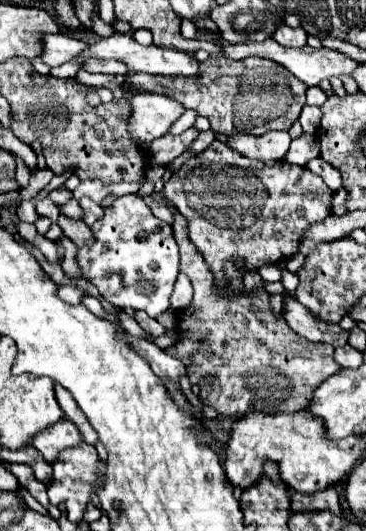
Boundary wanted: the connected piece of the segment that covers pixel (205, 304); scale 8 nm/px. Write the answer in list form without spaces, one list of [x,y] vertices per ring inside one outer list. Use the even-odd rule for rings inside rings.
[[[161,194],[153,196],[165,202],[175,214],[173,234],[181,252],[181,272],[189,276],[195,288],[191,306],[179,310],[177,314],[179,326],[187,330],[187,336],[181,338],[175,346],[167,348],[167,352],[183,360],[185,366],[191,364],[187,374],[191,384],[201,388],[201,402],[215,408],[223,416],[307,410],[317,386],[341,370],[333,358],[333,348],[329,344],[301,340],[301,336],[289,328],[283,310],[275,318],[269,302],[271,294],[265,290],[239,300],[223,300],[213,296],[213,276],[209,276],[209,268],[205,268],[205,262],[201,256],[197,256],[197,248],[189,244],[185,218]],[[205,374],[213,376],[211,386],[201,382]]]

